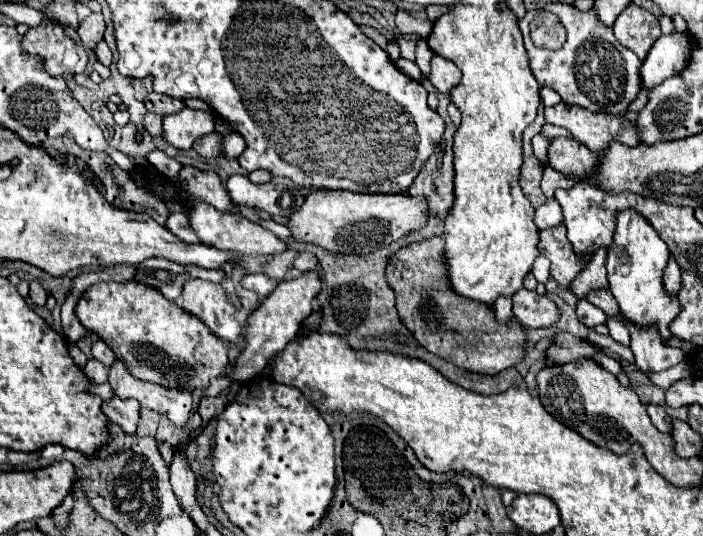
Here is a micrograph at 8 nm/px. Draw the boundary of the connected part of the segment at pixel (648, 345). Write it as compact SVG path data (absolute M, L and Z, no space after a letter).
M619 316L631 334L631 350L635 354L635 364L643 372L663 372L671 366L677 366L683 360L683 350L677 348L665 348L659 336L659 330L655 324L649 328L639 328L635 322L625 320L625 316Z

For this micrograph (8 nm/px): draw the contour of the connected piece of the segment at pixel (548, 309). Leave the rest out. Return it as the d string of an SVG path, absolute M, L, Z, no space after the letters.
M519 288L519 292L515 292L511 300L513 312L523 326L529 328L551 326L559 318L557 306L547 296L539 296L537 292L531 292L527 288Z

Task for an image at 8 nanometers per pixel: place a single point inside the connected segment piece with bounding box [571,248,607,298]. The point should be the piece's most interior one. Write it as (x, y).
(593, 276)

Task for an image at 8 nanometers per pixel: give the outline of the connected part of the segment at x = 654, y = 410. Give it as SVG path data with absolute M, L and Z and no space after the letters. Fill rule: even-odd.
M651 404L651 406L647 408L647 412L649 412L649 418L651 418L651 422L655 424L655 428L659 428L661 432L671 432L671 418L667 416L667 412L665 412L661 406ZM665 418L667 418L667 422L665 422Z

